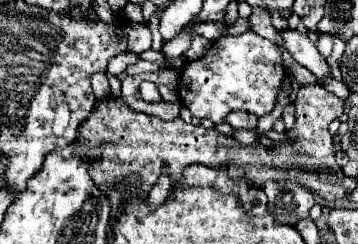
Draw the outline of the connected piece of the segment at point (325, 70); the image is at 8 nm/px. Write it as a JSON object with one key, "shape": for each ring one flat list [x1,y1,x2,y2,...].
{"shape":[[283,30,283,40,291,56,309,72,313,72,319,84,323,84,325,78,331,76,331,66,307,36,301,36,297,30]]}

